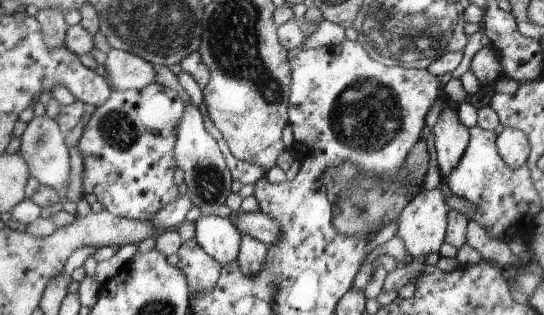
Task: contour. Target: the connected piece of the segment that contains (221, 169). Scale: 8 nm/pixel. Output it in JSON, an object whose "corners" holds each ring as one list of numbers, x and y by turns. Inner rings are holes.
{"corners":[[186,105,182,119,176,125,176,139,174,146,174,159,177,167,184,171,184,182,187,185,187,194,192,199,194,206,199,207,202,214,217,215,220,205,224,204,231,193,233,177,228,171,226,160,218,143,204,126,204,110]]}

